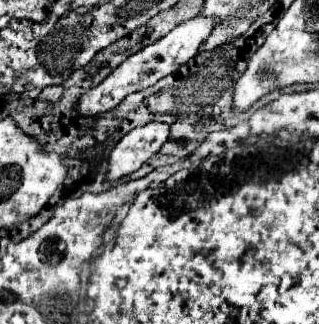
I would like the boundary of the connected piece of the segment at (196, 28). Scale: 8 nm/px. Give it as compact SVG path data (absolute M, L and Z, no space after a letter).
M194 16L192 20L182 22L180 26L176 26L174 30L170 30L164 38L160 38L158 42L138 50L136 54L128 56L102 84L98 84L96 88L88 90L78 102L78 110L84 116L94 116L100 112L108 112L114 106L118 106L128 94L144 90L152 84L156 84L160 78L176 72L184 62L188 62L190 58L194 58L200 52L202 42L210 36L210 30L214 30L214 22L218 18L202 18L202 16Z

